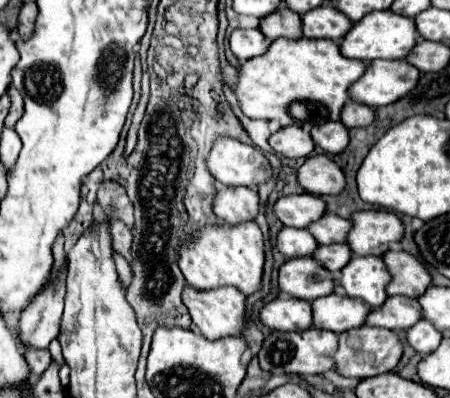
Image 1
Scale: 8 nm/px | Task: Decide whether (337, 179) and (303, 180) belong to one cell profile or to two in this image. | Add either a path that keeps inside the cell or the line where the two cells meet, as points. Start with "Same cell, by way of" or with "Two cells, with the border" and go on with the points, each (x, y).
Same cell, by way of (328, 170), (304, 181)

